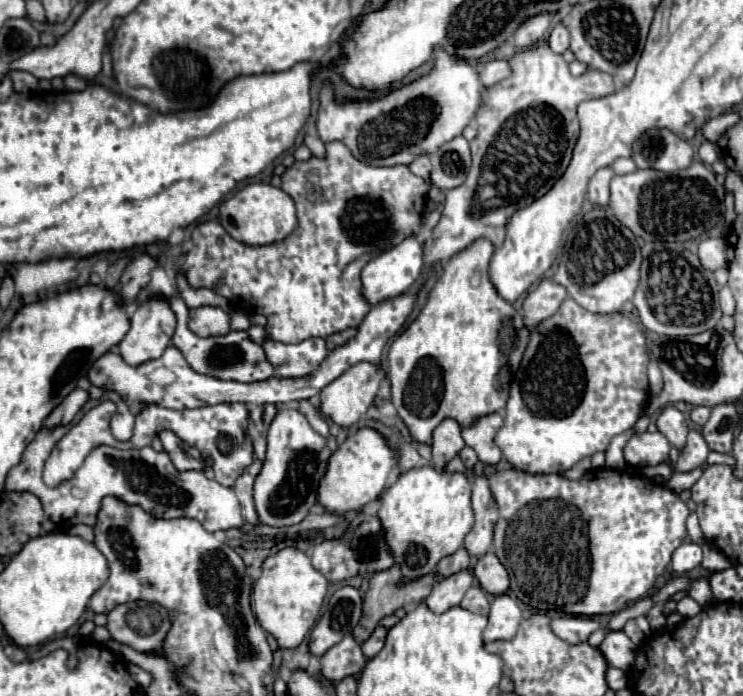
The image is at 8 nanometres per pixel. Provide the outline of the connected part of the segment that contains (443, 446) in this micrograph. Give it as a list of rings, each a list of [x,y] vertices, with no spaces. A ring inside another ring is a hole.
[[[449,418],[443,420],[433,432],[433,444],[431,444],[433,468],[437,468],[439,472],[445,472],[445,466],[461,452],[463,446],[465,442],[461,438],[459,424]]]

